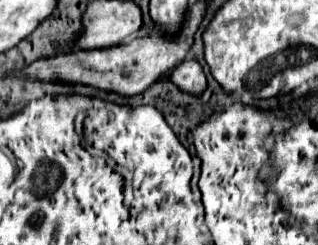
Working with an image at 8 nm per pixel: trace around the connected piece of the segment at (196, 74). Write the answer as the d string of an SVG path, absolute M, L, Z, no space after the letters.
M194 59L192 61L182 61L174 69L170 81L176 87L180 87L182 91L188 91L190 95L202 95L204 89L206 89L206 77L202 73L202 67Z

